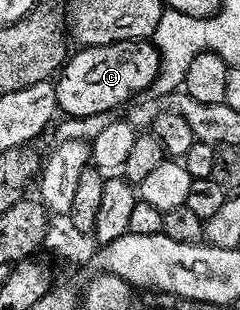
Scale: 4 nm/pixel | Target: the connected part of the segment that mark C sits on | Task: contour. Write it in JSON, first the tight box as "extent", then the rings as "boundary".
{"extent":[55,40,160,118],"boundary":[[[148,40],[119,42],[113,46],[90,46],[79,52],[81,54],[73,53],[69,57],[55,83],[57,107],[72,118],[96,118],[119,106],[127,107],[147,92],[160,75],[160,54]]]}

